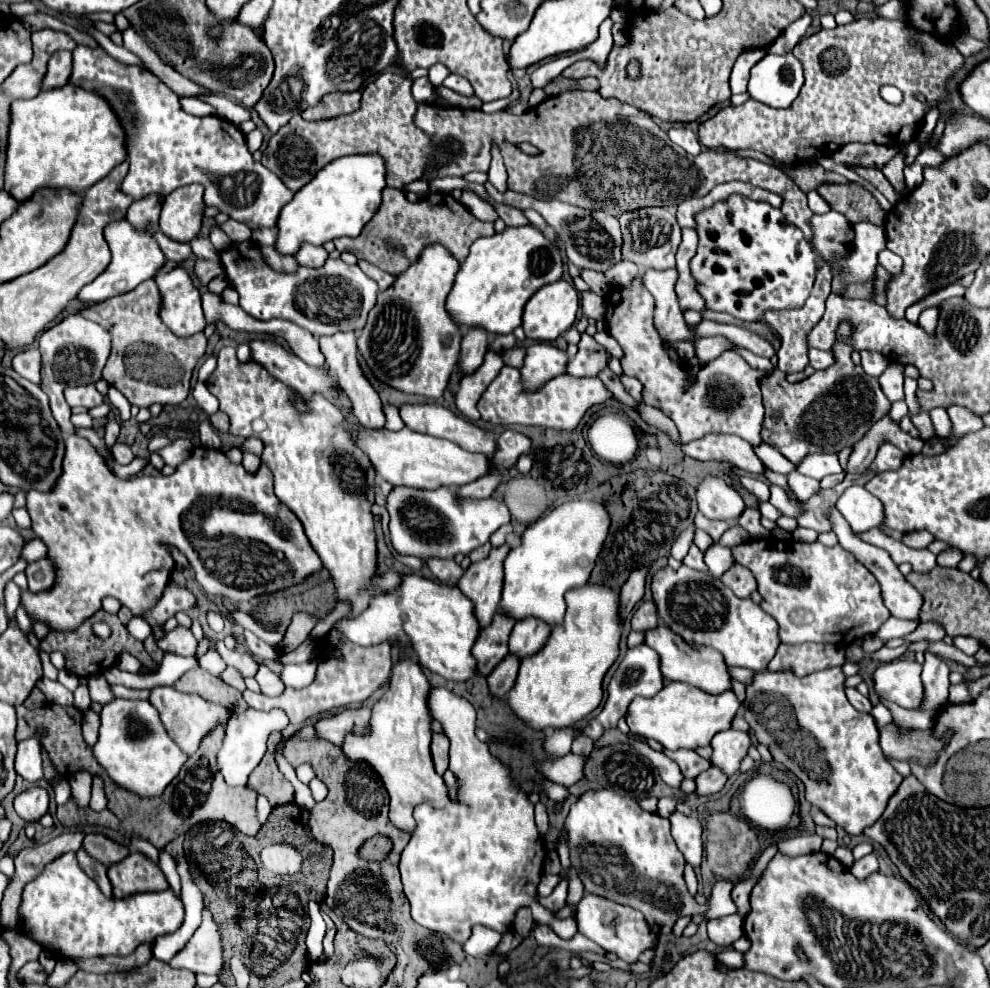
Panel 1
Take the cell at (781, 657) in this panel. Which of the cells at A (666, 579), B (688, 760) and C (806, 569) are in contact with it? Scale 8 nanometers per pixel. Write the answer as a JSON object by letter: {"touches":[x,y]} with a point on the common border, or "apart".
{"A":{"touches":[773,656]},"B":"apart","C":{"touches":[812,642]}}

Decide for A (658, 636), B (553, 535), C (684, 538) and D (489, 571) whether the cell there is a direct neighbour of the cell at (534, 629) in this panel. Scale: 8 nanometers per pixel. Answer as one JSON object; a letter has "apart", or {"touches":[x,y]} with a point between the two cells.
{"A":"apart","B":{"touches":[537,618]},"C":"apart","D":"apart"}

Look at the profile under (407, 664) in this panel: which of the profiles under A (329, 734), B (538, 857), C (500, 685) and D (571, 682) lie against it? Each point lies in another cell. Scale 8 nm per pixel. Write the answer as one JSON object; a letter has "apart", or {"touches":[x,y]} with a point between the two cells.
{"A":{"touches":[360,734]},"B":{"touches":[430,805]},"C":"apart","D":"apart"}

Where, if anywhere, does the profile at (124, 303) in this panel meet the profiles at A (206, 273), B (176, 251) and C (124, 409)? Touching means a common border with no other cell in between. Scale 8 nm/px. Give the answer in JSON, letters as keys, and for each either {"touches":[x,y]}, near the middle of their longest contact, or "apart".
{"A":"apart","B":"apart","C":{"touches":[122,393]}}

